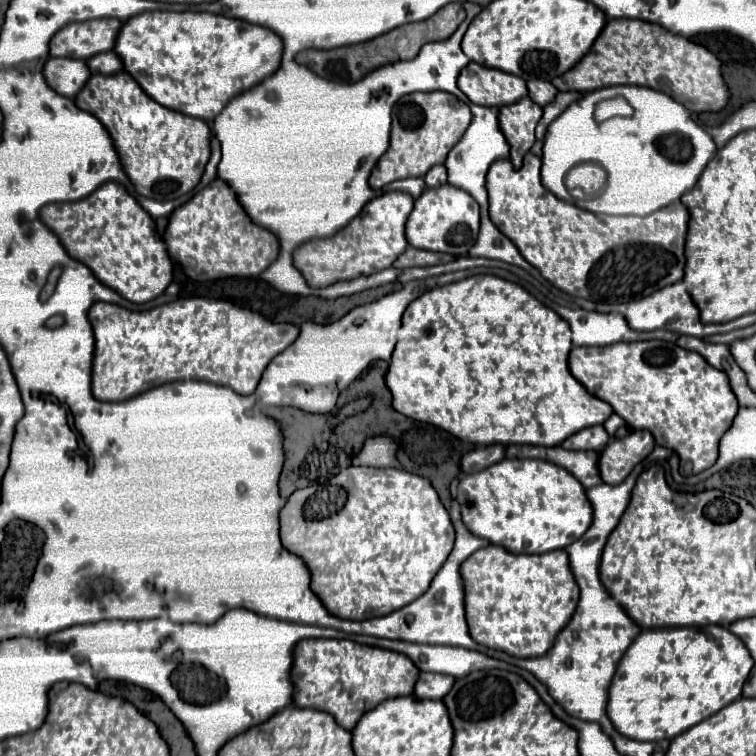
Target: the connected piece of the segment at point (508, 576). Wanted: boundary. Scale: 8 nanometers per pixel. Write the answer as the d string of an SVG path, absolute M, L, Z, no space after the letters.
M496 544L476 550L460 568L466 588L466 620L470 628L470 636L488 648L504 650L510 656L532 658L542 656L550 650L556 636L570 622L578 598L580 588L572 574L566 550L552 550L548 554L512 554Z

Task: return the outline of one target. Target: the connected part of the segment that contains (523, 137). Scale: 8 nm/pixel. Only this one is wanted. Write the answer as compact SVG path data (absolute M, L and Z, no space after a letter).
M528 96L500 108L500 130L510 144L510 160L516 170L522 166L524 154L534 144L534 130L542 118L542 108Z

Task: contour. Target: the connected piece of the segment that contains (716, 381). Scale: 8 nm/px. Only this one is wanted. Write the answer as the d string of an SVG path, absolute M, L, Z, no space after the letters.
M644 340L610 344L604 348L572 348L568 362L572 376L592 396L610 402L612 410L620 414L632 428L650 430L660 446L670 448L680 456L680 464L684 470L698 474L718 460L718 442L732 426L740 406L736 394L732 392L728 376L720 370L714 370L698 352L680 348L674 342Z

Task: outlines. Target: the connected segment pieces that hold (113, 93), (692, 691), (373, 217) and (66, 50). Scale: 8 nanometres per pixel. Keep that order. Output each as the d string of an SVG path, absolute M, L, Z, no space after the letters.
M128 72L92 76L74 102L106 126L124 172L136 186L138 194L154 200L174 200L196 188L210 160L212 130L204 120L166 110L152 100Z
M720 624L644 628L618 664L608 692L608 716L626 738L672 740L740 698L752 666L744 642Z
M386 192L370 200L364 210L340 232L330 238L316 238L304 242L294 252L294 266L304 274L306 282L314 288L330 286L332 282L352 280L380 272L396 262L410 246L406 240L406 222L414 208L414 198L408 192Z
M100 18L64 26L50 42L50 56L88 60L116 46L122 22L118 18Z

